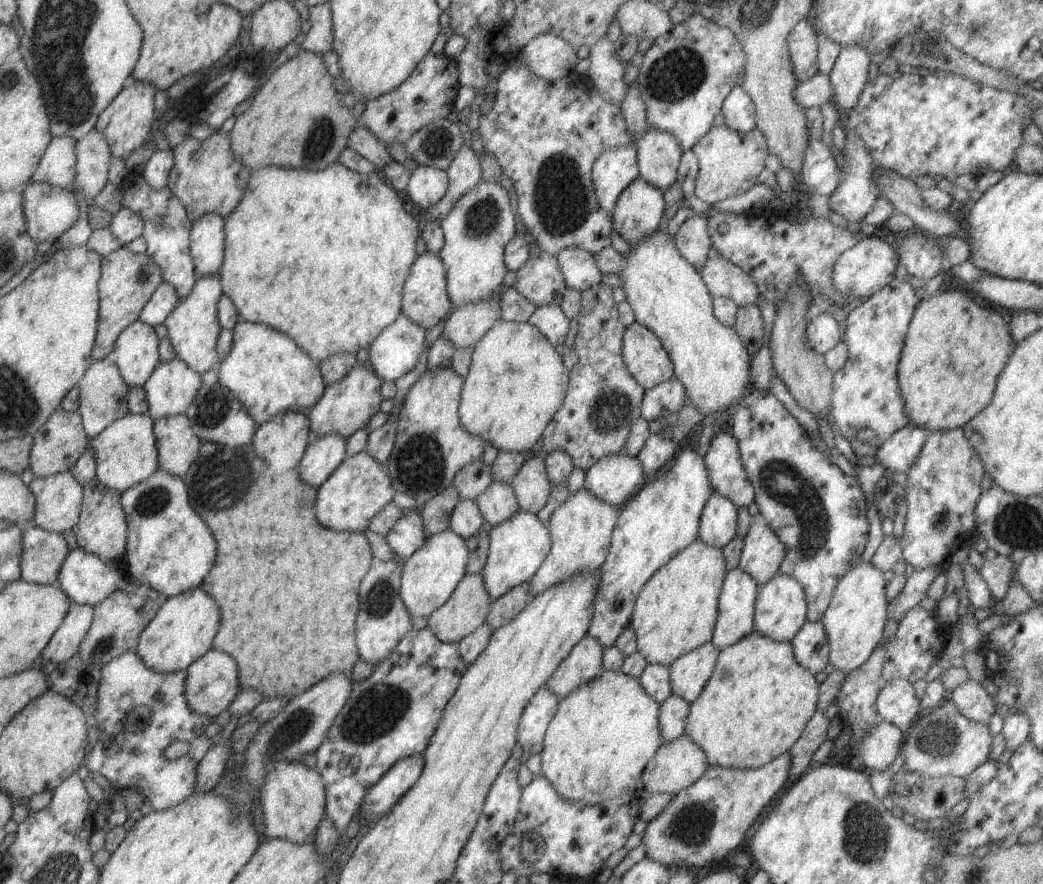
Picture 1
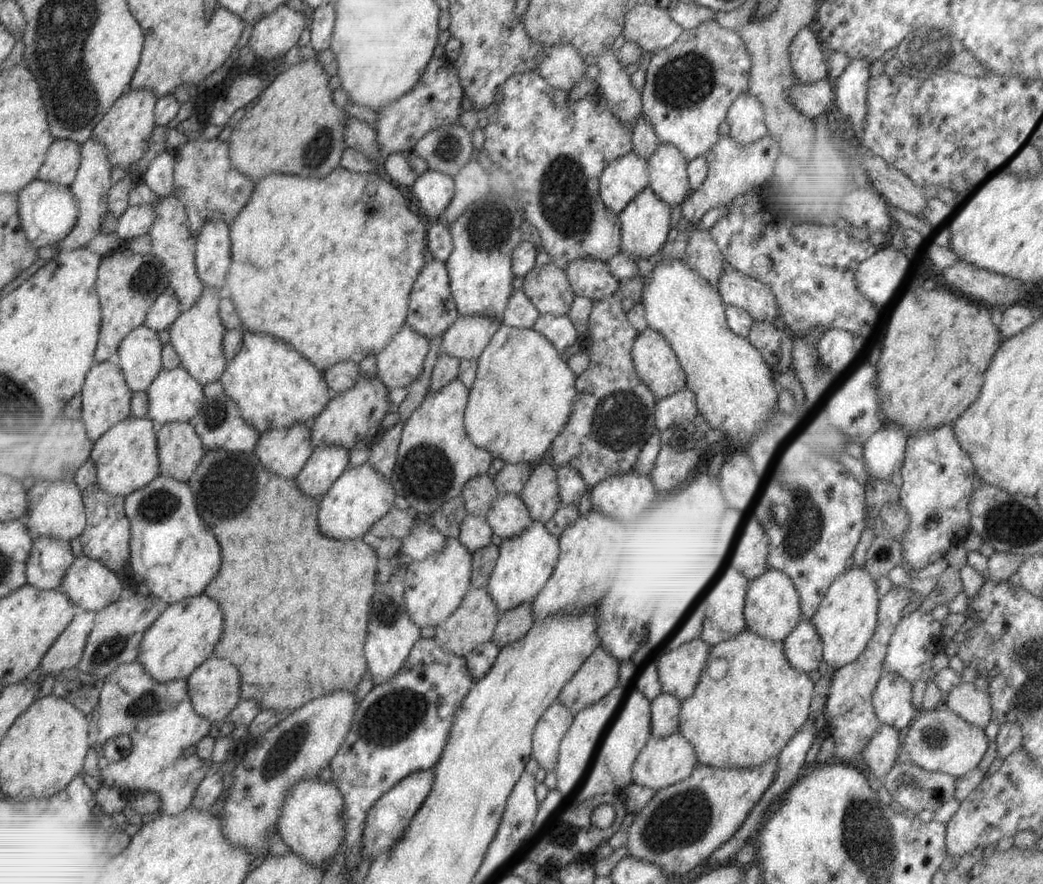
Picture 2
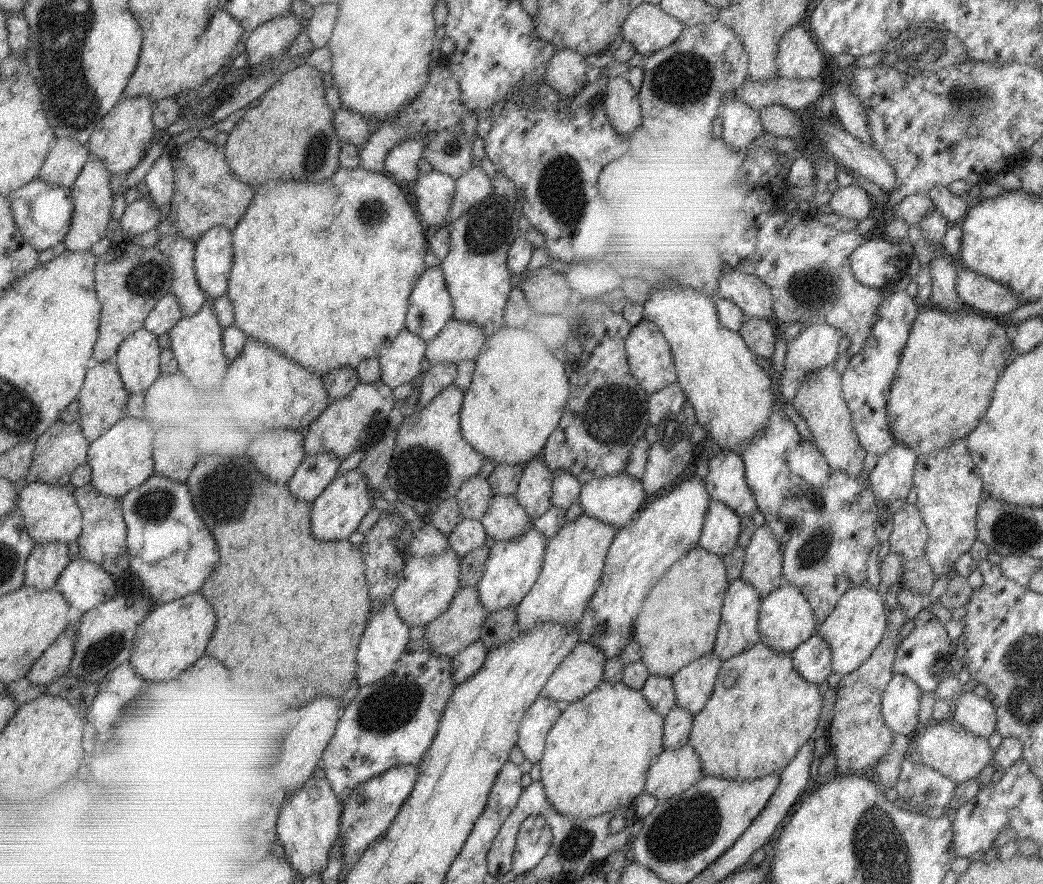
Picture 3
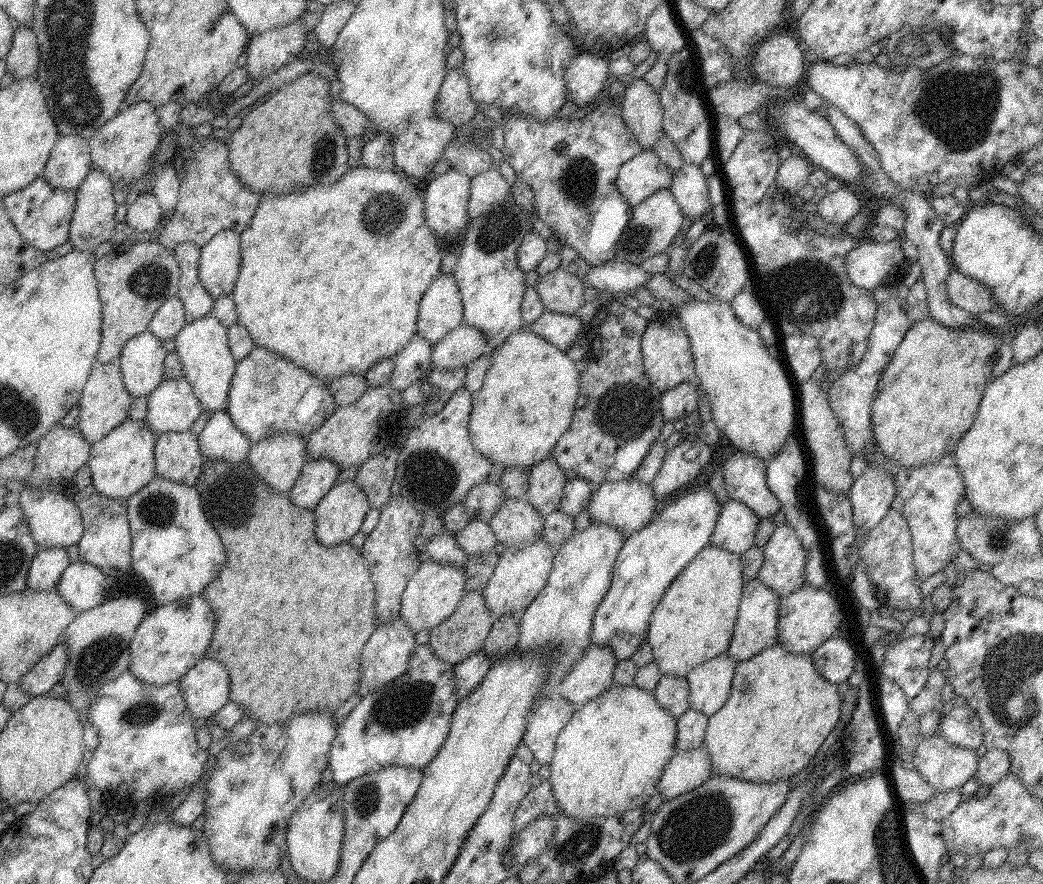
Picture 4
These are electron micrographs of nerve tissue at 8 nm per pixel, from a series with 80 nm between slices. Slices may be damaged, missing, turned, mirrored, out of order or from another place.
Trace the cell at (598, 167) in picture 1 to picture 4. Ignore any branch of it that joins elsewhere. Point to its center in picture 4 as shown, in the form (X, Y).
(642, 176)

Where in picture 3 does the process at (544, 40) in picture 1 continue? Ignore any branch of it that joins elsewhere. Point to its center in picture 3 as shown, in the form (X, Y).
(566, 73)

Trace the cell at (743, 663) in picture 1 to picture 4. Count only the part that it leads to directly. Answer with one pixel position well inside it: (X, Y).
(779, 713)

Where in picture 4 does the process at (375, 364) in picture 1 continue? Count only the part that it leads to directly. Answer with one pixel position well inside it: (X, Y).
(410, 364)

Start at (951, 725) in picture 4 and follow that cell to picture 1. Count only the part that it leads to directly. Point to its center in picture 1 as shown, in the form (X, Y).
(972, 701)

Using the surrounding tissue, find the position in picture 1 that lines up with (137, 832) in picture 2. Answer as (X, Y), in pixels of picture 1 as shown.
(133, 829)

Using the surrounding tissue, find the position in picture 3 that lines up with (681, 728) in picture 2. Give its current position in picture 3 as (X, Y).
(691, 735)

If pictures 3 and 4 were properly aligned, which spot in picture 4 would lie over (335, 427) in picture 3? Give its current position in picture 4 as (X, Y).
(341, 425)

